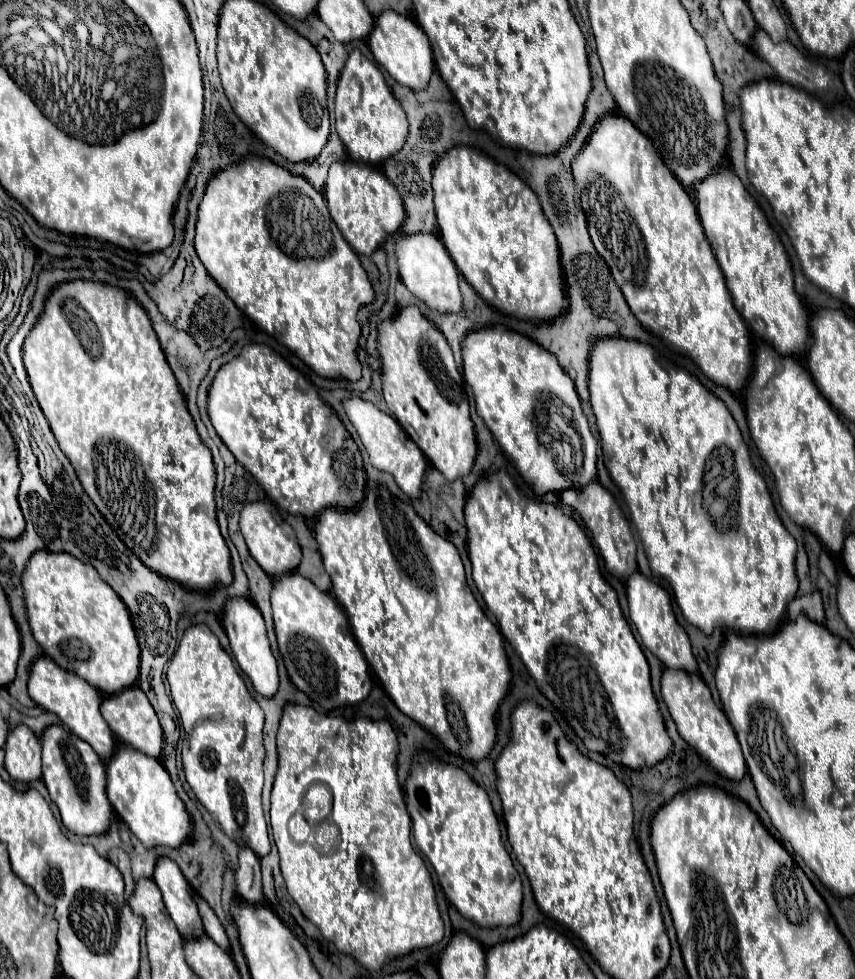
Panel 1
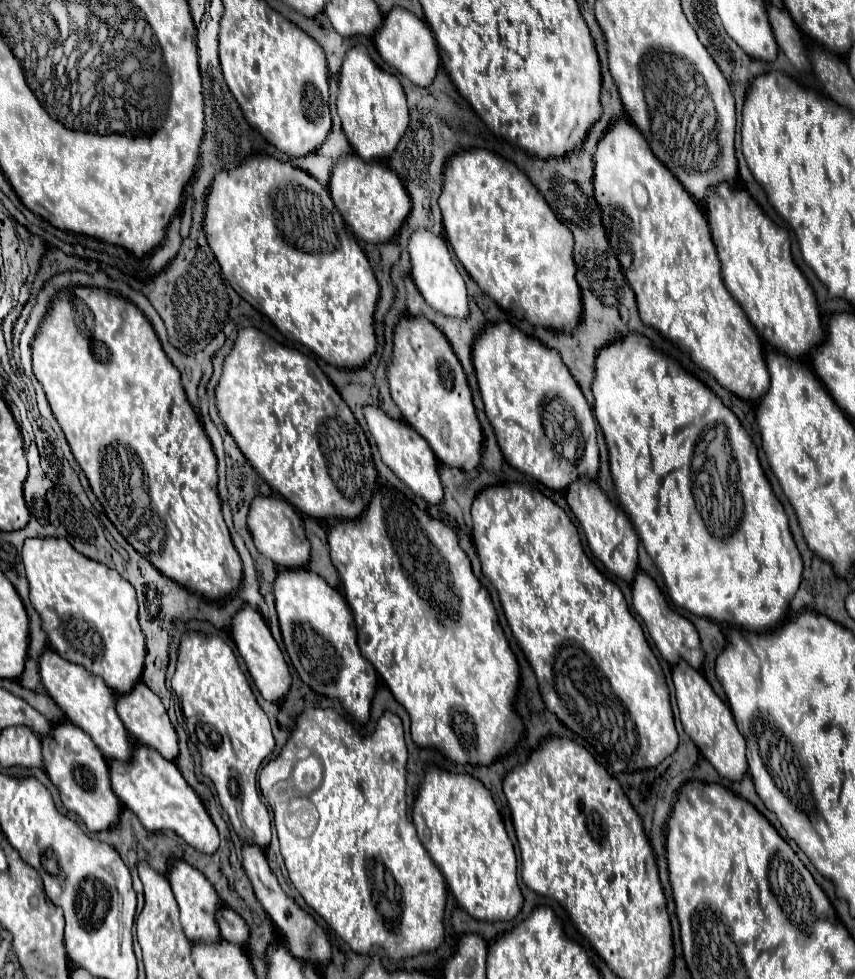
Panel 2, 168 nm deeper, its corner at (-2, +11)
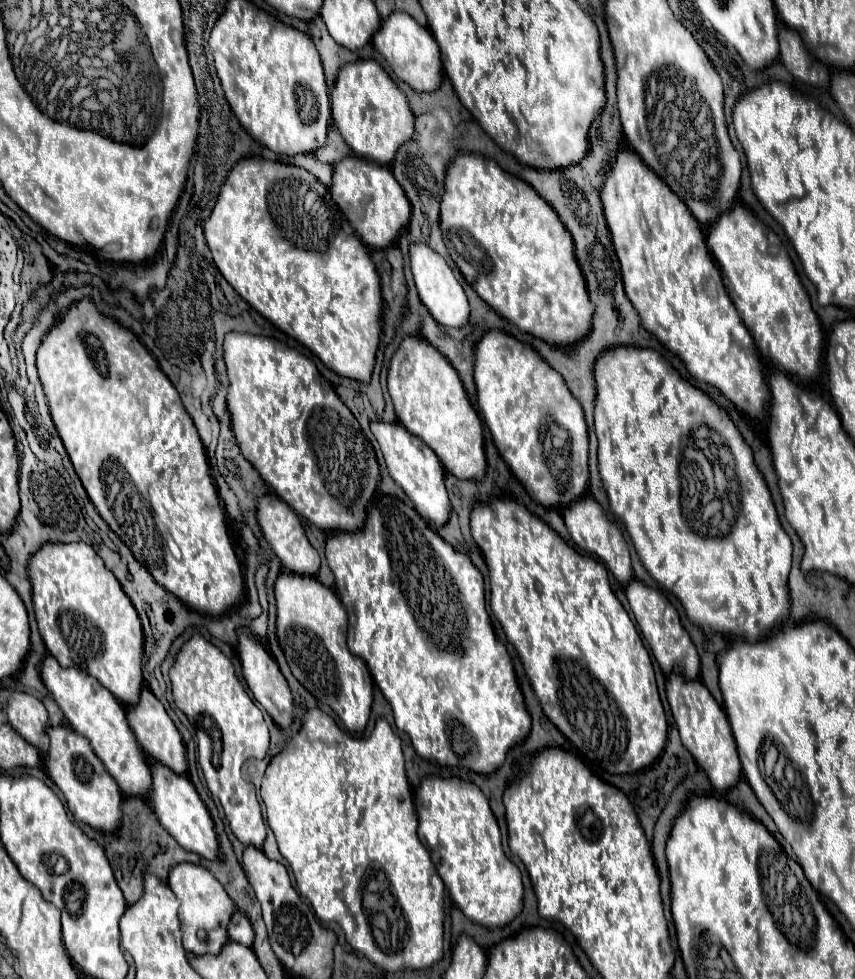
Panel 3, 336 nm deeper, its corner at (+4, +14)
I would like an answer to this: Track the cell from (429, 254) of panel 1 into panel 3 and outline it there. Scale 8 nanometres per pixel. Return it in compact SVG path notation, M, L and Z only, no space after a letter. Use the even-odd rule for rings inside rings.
M425 243L411 245L409 259L411 259L411 271L413 271L413 279L415 279L421 303L429 309L429 313L441 325L461 327L469 319L469 303L467 303L467 297L465 297L465 291L463 291L461 283L455 279L453 271L445 263L445 259Z

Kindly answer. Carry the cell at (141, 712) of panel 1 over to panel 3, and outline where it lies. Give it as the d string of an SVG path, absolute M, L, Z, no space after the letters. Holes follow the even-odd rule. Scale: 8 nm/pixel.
M145 687L139 695L139 703L137 705L129 705L127 707L127 723L131 725L131 731L135 733L139 745L143 747L143 751L151 757L161 761L163 765L167 765L169 769L173 769L175 773L183 775L187 769L187 761L185 761L185 747L181 741L181 735L175 727L175 723L171 721L171 717L167 715L165 707L159 703L159 699Z

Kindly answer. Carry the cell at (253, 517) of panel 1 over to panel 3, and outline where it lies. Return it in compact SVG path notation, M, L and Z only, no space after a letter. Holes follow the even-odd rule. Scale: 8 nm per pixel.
M277 495L259 497L259 501L257 501L257 521L259 521L259 527L261 527L267 543L271 545L273 553L279 557L283 567L287 567L289 571L293 571L297 575L315 575L317 573L321 559L319 559L317 551L311 547L311 543L307 541L297 513L293 513L287 503L283 503Z

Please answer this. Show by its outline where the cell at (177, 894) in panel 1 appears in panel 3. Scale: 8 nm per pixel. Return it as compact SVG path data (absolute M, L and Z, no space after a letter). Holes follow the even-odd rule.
M177 863L169 871L167 885L175 893L179 905L181 905L181 931L183 931L183 947L189 953L195 955L207 955L207 953L219 953L221 947L229 941L227 939L227 925L231 915L235 913L235 905L225 893L223 885L201 865L193 863ZM203 929L207 933L207 939L201 941L197 937L197 931Z

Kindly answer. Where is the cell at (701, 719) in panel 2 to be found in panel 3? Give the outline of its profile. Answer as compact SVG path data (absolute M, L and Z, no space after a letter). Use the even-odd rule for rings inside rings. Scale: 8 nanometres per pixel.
M675 669L675 673L671 673L667 679L667 701L671 705L683 745L695 757L697 765L709 775L711 785L717 791L731 789L741 777L741 761L725 711L699 679L687 681L679 669Z

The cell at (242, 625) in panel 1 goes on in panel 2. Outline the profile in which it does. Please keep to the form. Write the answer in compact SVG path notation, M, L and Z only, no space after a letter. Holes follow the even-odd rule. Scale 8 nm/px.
M251 606L243 608L237 614L237 618L233 618L233 628L231 630L233 630L233 640L237 644L237 650L243 656L243 660L247 664L247 670L253 678L253 684L257 686L261 696L269 702L285 700L285 696L289 692L289 686L291 686L291 674L289 674L287 664L285 664L283 652L279 650L277 642L271 638L271 632L269 632L265 620L261 618L261 614Z

